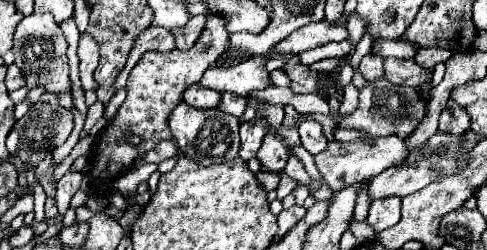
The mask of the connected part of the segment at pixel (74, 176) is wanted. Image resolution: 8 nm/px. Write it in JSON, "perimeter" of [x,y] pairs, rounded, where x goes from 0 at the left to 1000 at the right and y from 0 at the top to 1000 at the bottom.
{"perimeter":[[[144,672],[144,680],[119,720],[119,736],[115,736],[115,752],[119,752],[119,768],[115,768],[115,816],[119,816],[119,840],[123,840],[127,864],[131,864],[136,840],[144,832],[144,800],[148,800],[148,784],[164,760],[168,712],[172,712],[168,688]]]}

